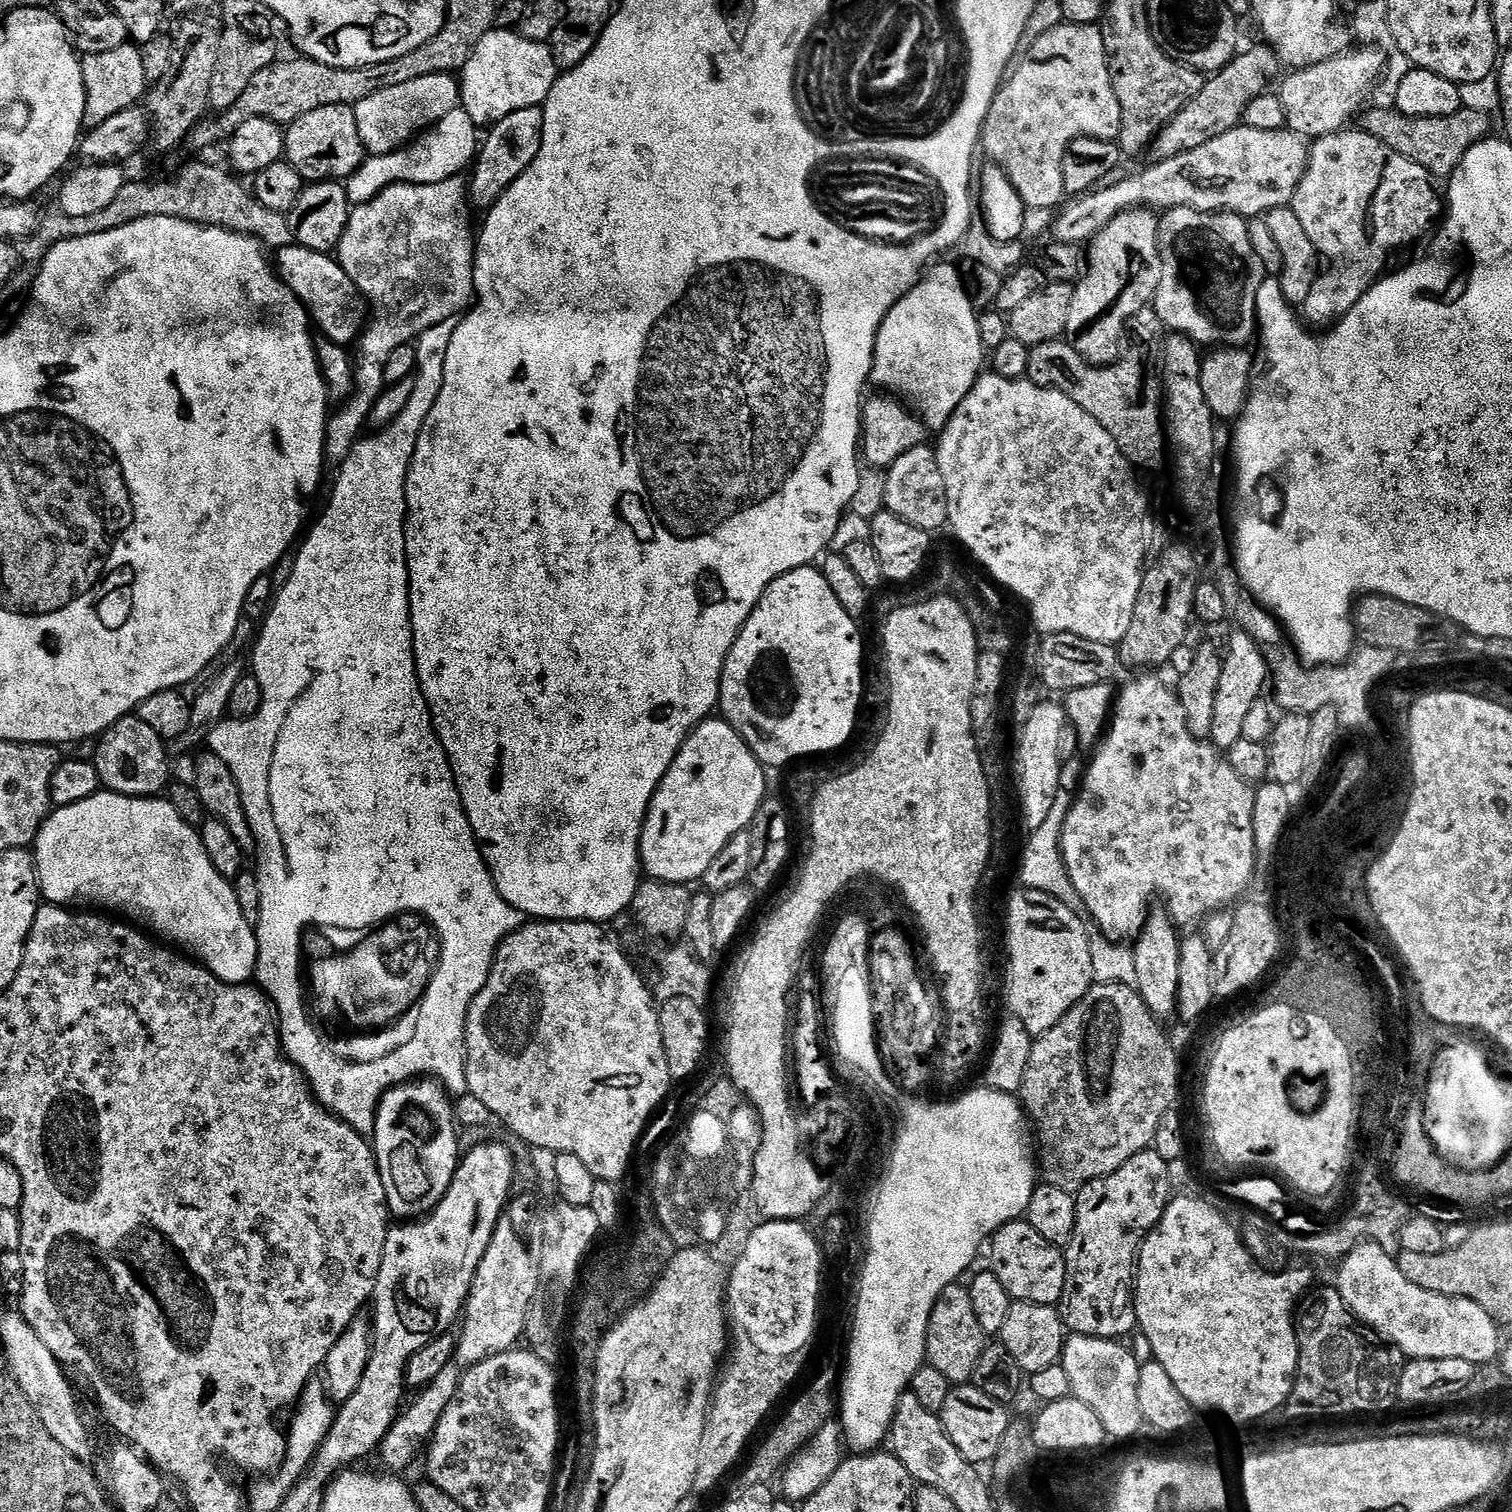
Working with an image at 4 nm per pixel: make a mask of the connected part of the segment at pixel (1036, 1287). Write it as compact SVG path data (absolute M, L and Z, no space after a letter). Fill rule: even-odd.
M1027 1219L1011 1220L1009 1224L1003 1224L998 1231L990 1237L990 1248L992 1244L992 1264L990 1270L998 1278L998 1282L1002 1282L1002 1290L1006 1290L1009 1300L1013 1302L1030 1302L1031 1304L1050 1304L1059 1305L1060 1300L1064 1297L1064 1283L1066 1282L1066 1262L1064 1261L1064 1253L1061 1249L1055 1248L1050 1242L1046 1242L1046 1238L1042 1238L1042 1234L1038 1234L1038 1230L1034 1230L1034 1226L1028 1224Z

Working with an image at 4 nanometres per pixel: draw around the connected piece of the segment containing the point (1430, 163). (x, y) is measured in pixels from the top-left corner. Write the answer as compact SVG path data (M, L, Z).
M1372 106L1368 110L1368 113L1367 111L1363 113L1363 116L1365 115L1363 131L1390 146L1390 150L1418 162L1418 166L1422 166L1434 178L1451 177L1465 154L1489 135L1487 118L1468 106L1461 107L1460 111L1446 118L1403 116L1395 108L1378 109Z

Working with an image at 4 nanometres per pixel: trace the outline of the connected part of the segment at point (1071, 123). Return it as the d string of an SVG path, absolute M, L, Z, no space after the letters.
M1061 22L1058 26L1044 29L1043 34L1035 37L1031 44L1032 49L1029 50L1028 57L1007 73L1006 79L992 100L990 110L984 119L982 152L989 156L987 159L991 163L1004 171L1006 178L1010 178L1022 202L1030 210L1056 210L1066 200L1062 186L1062 158L1070 142L1083 136L1119 141L1122 106L1118 106L1118 98L1112 89L1106 46L1097 25Z

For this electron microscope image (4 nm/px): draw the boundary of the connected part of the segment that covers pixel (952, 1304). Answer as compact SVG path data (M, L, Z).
M963 1283L946 1286L930 1314L930 1326L926 1338L926 1360L938 1374L944 1374L953 1386L967 1384L978 1366L978 1358L984 1353L986 1337L978 1318L974 1318L974 1308L970 1306L970 1294Z

